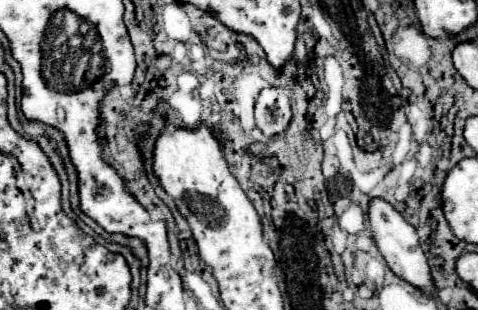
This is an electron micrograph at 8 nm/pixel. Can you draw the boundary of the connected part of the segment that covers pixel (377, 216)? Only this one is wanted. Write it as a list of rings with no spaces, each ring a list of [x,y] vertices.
[[[371,198],[369,200],[369,224],[371,224],[371,234],[375,238],[375,244],[381,252],[381,256],[385,258],[385,262],[389,264],[389,268],[403,280],[407,280],[409,284],[421,288],[427,294],[433,294],[433,280],[429,274],[429,266],[427,266],[427,258],[419,246],[419,236],[415,232],[415,228],[411,224],[405,222],[405,218],[383,198]]]

